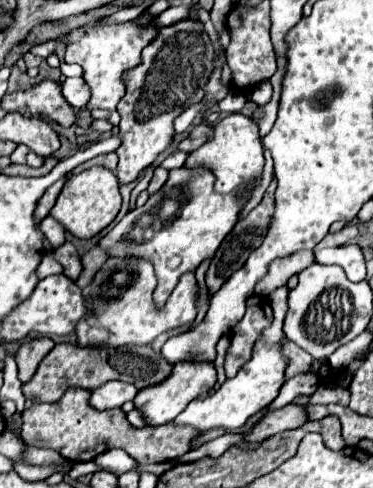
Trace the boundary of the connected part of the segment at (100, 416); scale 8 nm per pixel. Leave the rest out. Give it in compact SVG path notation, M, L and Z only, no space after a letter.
M69 388L61 396L61 400L53 404L33 404L25 408L21 440L29 446L51 448L73 464L93 460L95 456L103 454L109 448L121 448L137 462L149 464L149 462L169 462L181 458L191 450L191 442L197 436L201 436L201 432L193 432L193 428L177 428L177 424L173 422L157 428L131 428L121 408L95 410L87 404L87 400L89 400L89 390Z

